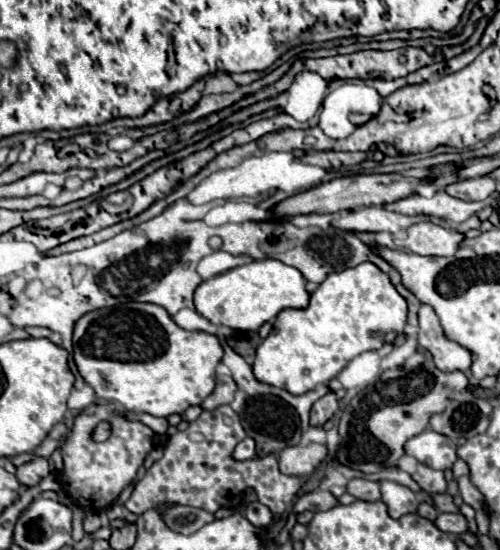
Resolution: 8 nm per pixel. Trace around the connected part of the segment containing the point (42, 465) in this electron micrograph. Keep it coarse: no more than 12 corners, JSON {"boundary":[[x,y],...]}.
{"boundary":[[34,458],[16,468],[24,486],[36,486],[48,474],[48,462]]}

